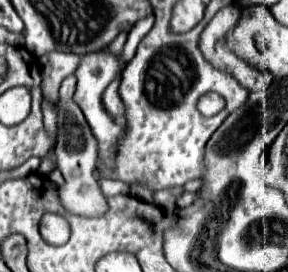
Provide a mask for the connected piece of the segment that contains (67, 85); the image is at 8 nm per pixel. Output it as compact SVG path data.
M74 76L64 78L64 82L60 86L58 118L56 118L58 138L56 138L56 146L54 146L56 166L60 168L60 172L66 178L66 184L60 188L60 200L66 206L66 210L70 210L74 214L98 216L98 214L104 214L106 212L106 198L100 192L100 186L98 186L98 182L94 178L94 170L96 170L94 136L90 134L90 126L84 120L84 114L82 114L80 106L72 100L74 90L76 90L76 78Z

